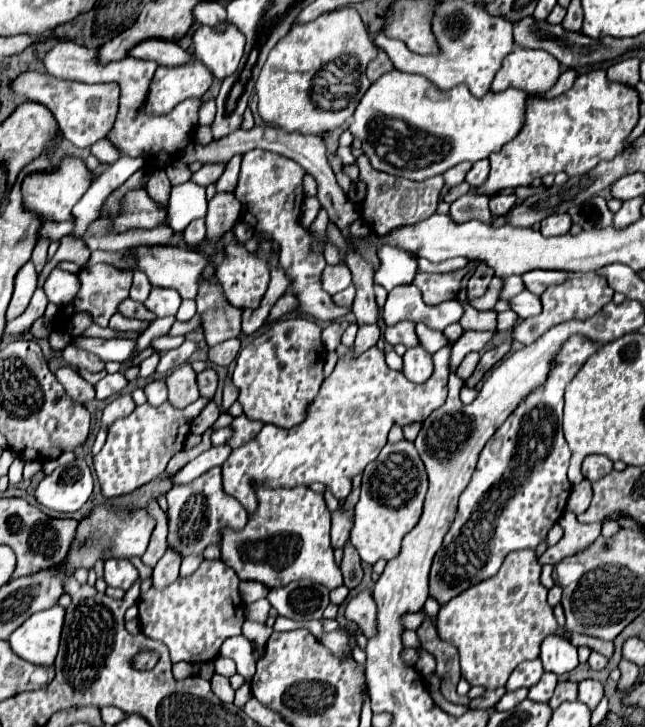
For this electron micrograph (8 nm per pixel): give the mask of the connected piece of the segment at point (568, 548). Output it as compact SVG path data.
M565 511L565 515L559 519L559 525L565 529L565 535L557 545L549 547L539 557L539 565L557 565L561 559L589 547L601 535L601 525L603 523L597 521L597 523L583 525L583 523L577 523L575 513Z

